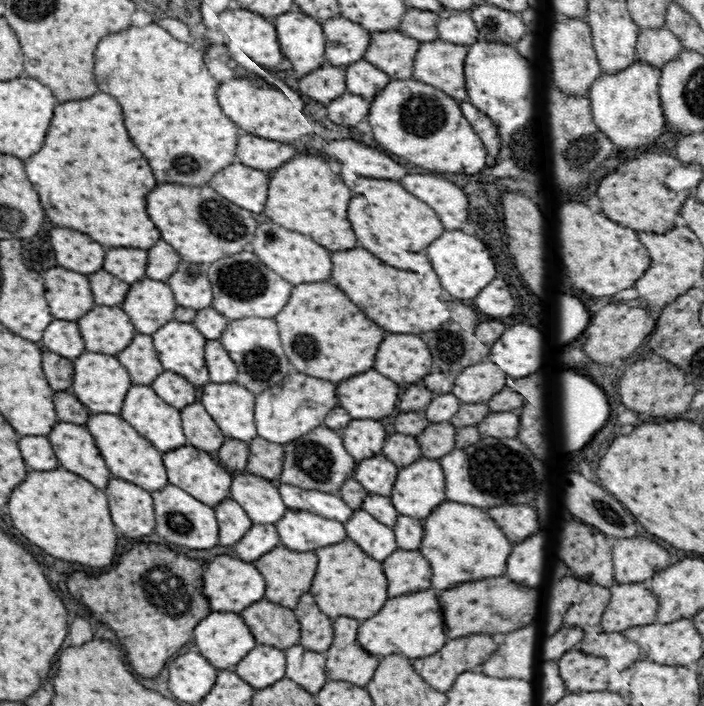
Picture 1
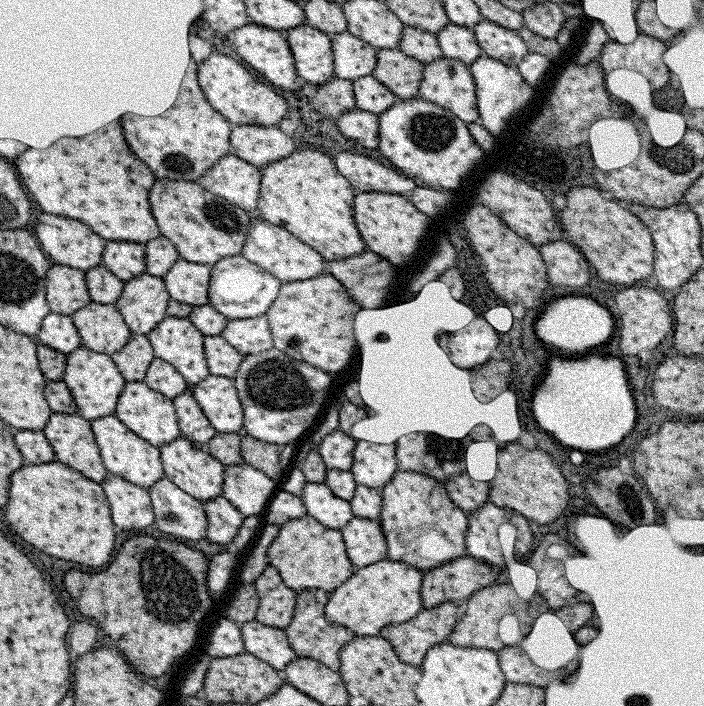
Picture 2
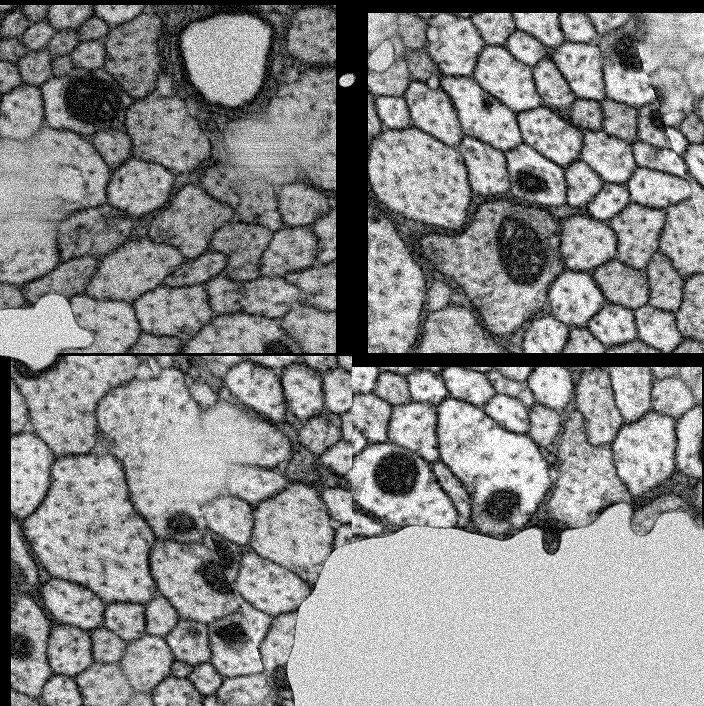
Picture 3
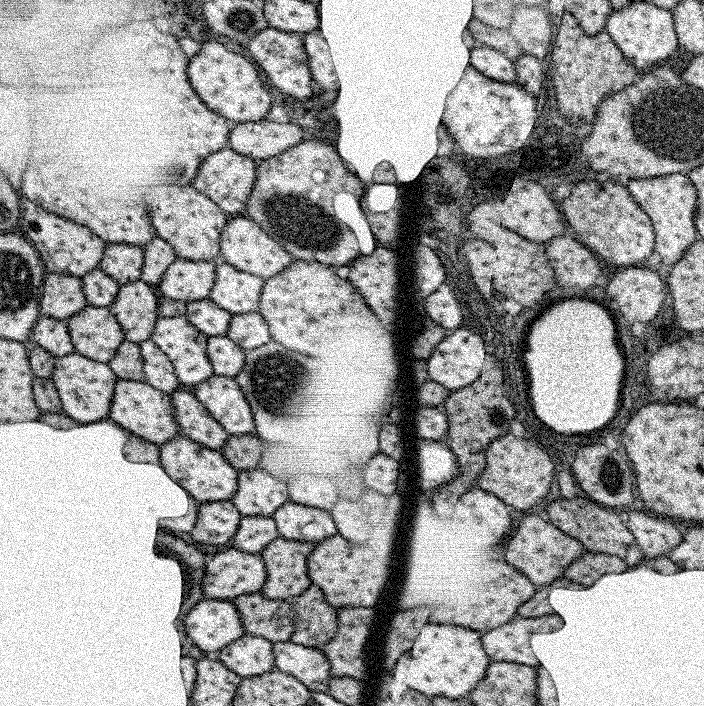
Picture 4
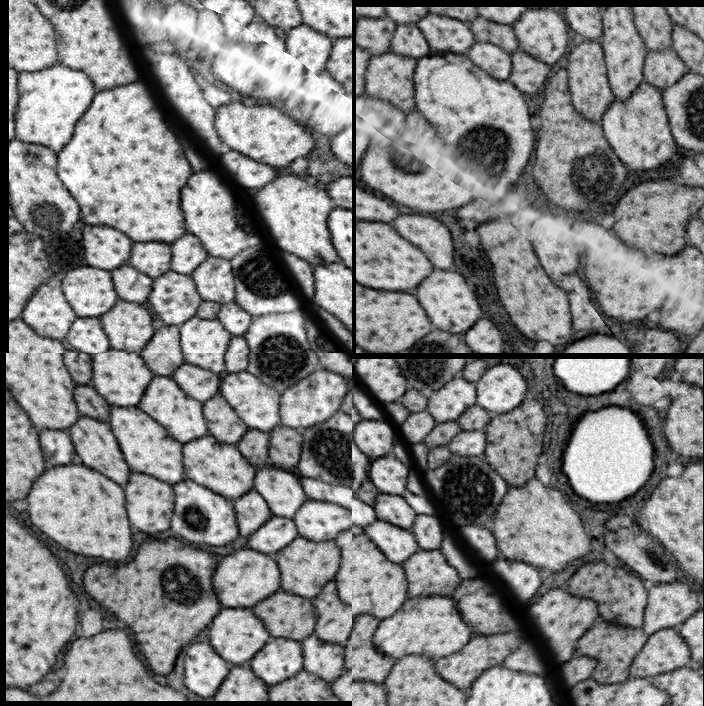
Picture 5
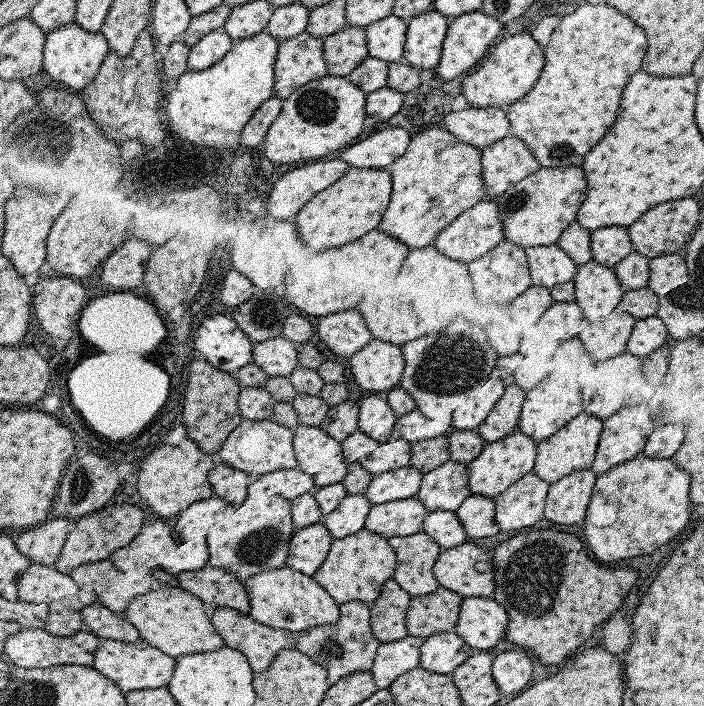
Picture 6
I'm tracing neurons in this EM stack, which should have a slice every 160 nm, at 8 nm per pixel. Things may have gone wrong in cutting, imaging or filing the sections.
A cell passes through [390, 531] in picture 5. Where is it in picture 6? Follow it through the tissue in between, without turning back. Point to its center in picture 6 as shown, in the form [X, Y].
[351, 515]

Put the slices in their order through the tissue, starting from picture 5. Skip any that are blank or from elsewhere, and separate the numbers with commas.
5, 1, 3, 2, 6, 4

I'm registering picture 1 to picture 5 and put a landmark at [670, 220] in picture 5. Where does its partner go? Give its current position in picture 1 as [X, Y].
[665, 212]

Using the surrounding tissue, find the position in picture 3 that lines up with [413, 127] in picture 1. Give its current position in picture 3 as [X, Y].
[387, 491]

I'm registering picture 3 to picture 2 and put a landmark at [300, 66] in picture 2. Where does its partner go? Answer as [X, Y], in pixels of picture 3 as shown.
[294, 402]

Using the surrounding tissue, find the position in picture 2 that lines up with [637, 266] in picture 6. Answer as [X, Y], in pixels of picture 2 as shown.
[99, 279]

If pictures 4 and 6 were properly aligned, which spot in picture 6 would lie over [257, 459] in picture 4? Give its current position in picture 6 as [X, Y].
[451, 451]

